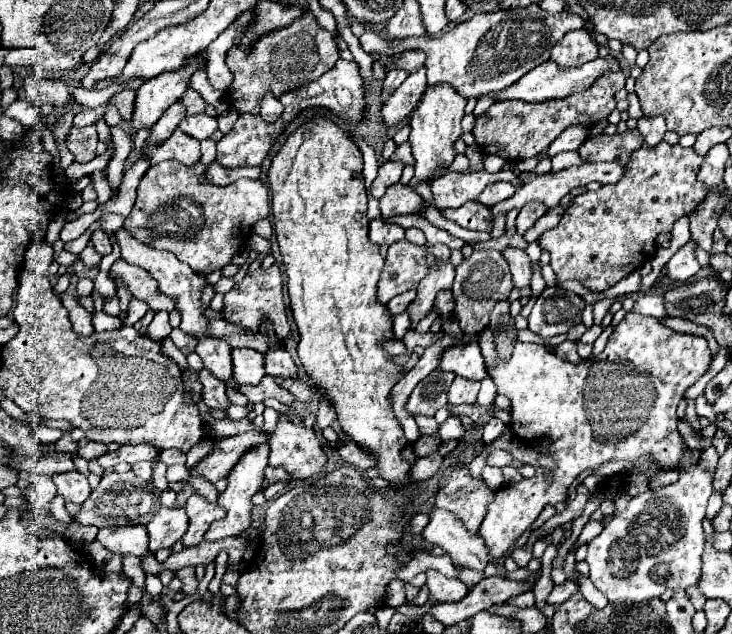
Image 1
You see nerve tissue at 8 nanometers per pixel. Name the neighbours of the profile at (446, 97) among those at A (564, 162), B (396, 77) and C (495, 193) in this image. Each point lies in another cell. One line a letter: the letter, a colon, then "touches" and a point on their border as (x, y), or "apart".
A: apart
B: apart
C: apart

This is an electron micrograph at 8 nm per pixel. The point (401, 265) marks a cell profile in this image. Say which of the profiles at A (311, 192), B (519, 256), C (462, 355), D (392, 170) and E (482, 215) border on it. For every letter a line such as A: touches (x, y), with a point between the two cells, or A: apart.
A: touches (377, 284)
B: apart
C: apart
D: apart
E: apart

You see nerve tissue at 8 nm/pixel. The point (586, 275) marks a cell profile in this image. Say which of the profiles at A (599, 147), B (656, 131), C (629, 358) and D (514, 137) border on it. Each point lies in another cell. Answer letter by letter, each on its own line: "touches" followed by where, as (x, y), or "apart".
A: touches (632, 152)
B: touches (652, 146)
C: apart
D: apart

